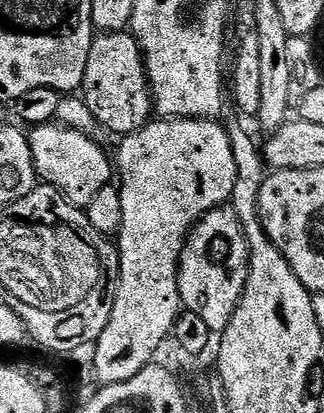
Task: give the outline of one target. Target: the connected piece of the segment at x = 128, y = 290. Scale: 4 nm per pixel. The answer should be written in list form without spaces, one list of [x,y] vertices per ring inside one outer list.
[[[163,117],[157,118],[155,121],[149,121],[142,129],[138,129],[133,135],[123,136],[119,140],[120,152],[115,152],[114,163],[118,168],[118,186],[120,189],[120,196],[122,197],[122,225],[118,232],[118,250],[120,253],[120,280],[118,281],[118,289],[116,290],[116,296],[114,297],[114,309],[110,309],[110,321],[106,321],[106,329],[102,329],[102,333],[96,338],[94,344],[94,369],[96,370],[96,377],[101,384],[107,385],[109,383],[121,383],[122,381],[130,381],[130,377],[138,377],[138,373],[142,373],[142,369],[149,366],[153,362],[152,359],[156,355],[156,350],[163,345],[164,342],[169,342],[170,336],[176,330],[176,320],[180,318],[182,314],[182,304],[180,301],[180,289],[178,287],[178,273],[180,272],[180,254],[185,246],[186,240],[193,227],[196,226],[198,220],[202,218],[206,213],[210,213],[216,207],[223,207],[231,200],[234,193],[234,181],[238,181],[238,168],[234,165],[234,149],[230,145],[230,137],[228,136],[228,127],[223,122],[215,119],[165,119]]]

